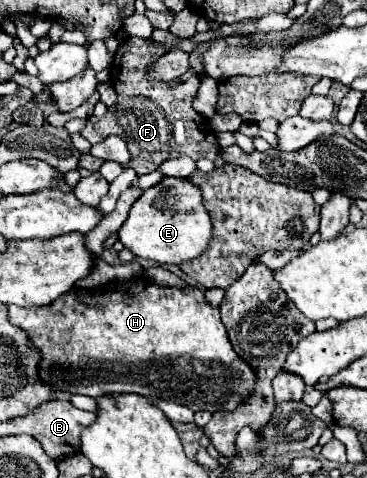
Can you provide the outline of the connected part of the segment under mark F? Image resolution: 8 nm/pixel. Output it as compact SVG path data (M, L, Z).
M128 37L126 43L120 43L110 71L110 81L118 99L112 107L108 107L106 115L88 117L86 127L80 133L90 143L100 143L108 135L122 135L130 151L130 161L124 167L132 167L136 175L152 173L164 161L182 155L192 157L194 161L200 157L214 161L220 153L220 145L210 129L210 121L192 109L192 99L198 91L200 79L192 77L174 89L162 81L146 79L148 69L168 51L167 47L156 43L152 37Z

